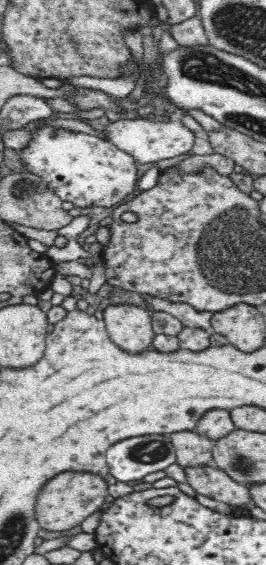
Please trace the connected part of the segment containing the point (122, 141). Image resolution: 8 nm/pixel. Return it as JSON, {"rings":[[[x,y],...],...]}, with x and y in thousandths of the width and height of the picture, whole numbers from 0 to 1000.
{"rings":[[[680,200],[628,207],[628,212],[455,211],[398,225],[406,248],[447,264],[489,271],[523,288],[583,288],[605,281],[665,278],[718,267],[733,237],[680,216]]]}

